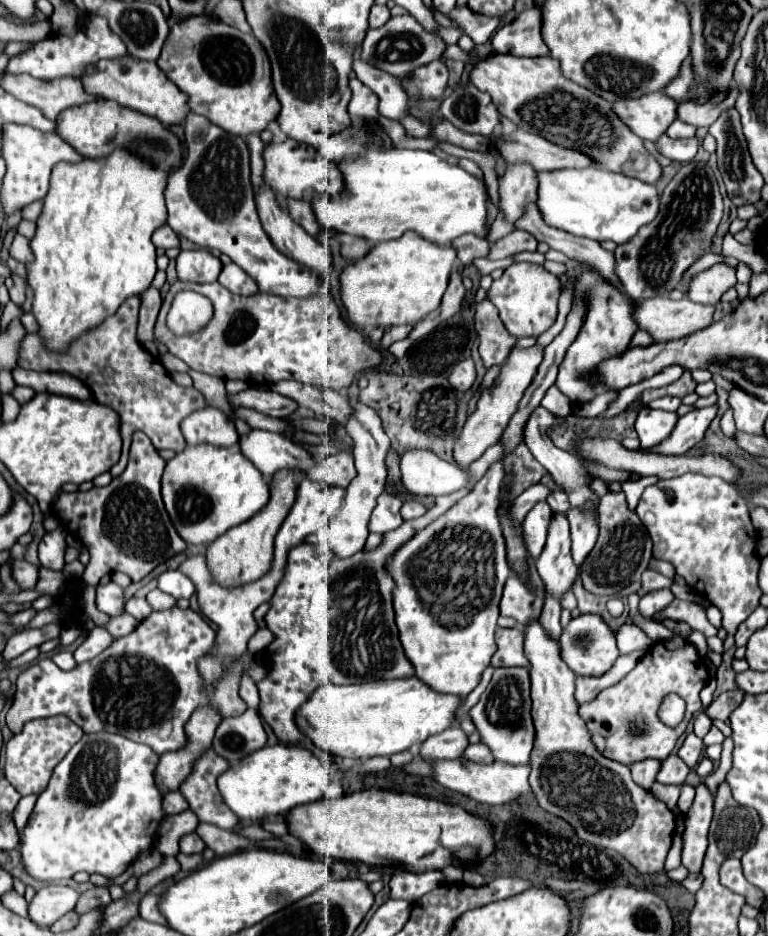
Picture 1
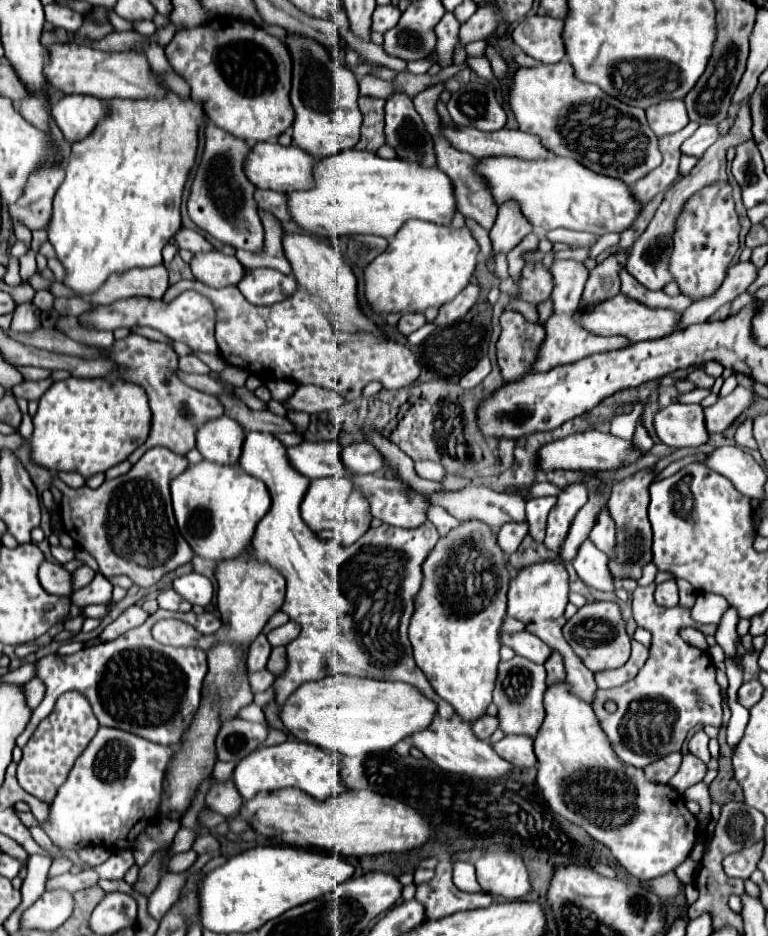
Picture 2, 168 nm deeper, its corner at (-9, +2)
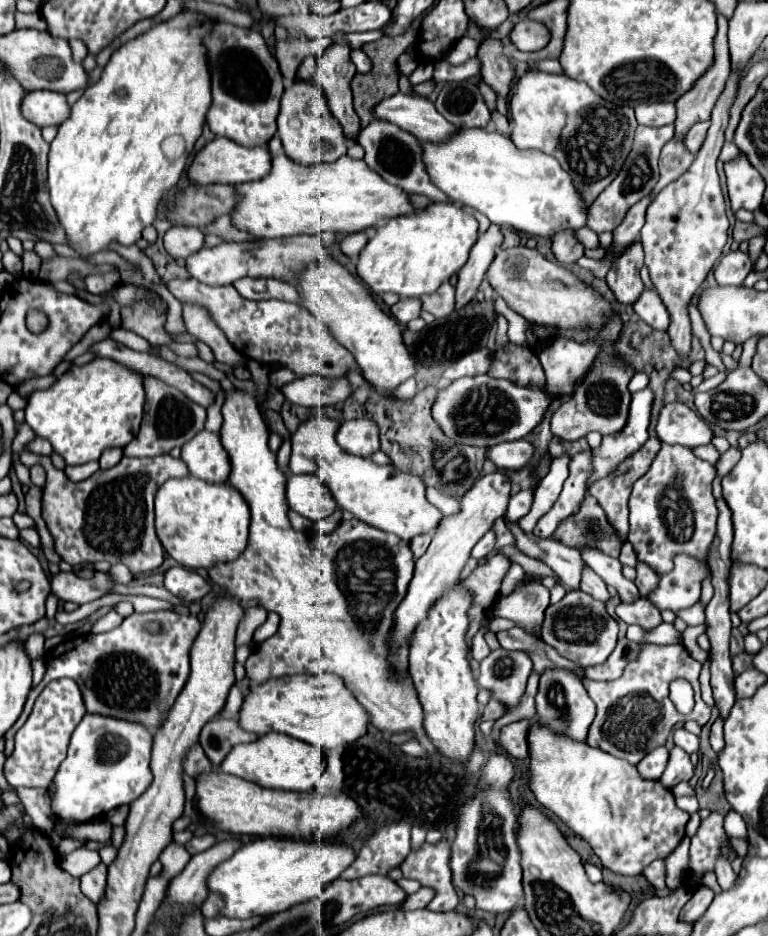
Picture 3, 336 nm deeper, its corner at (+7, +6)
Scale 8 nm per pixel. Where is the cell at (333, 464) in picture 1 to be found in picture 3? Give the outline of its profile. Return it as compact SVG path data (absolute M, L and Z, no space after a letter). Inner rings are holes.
M350 419L344 421L336 435L340 447L344 447L352 455L370 457L374 451L380 449L378 425L370 419Z

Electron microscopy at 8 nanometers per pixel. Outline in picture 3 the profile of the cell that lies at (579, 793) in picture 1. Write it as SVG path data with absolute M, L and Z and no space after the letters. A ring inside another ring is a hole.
M534 721L534 725L532 725L532 729L530 729L528 743L530 743L530 789L534 791L538 803L540 803L542 807L550 809L552 813L556 813L576 835L580 835L580 837L594 849L594 853L600 857L600 861L602 861L604 867L608 867L608 869L612 869L614 873L620 873L620 875L640 875L646 865L650 865L650 863L656 861L656 859L668 857L668 855L678 847L678 843L682 841L682 837L684 837L684 827L686 827L690 815L688 815L686 811L682 811L682 809L676 807L672 791L666 789L660 781L642 779L640 773L638 773L638 769L636 769L634 765L630 765L628 761L618 759L618 757L612 757L610 753L604 753L604 751L600 751L600 749L592 749L590 745L580 745L580 743L576 743L576 741L564 737L564 735L556 735L556 733L552 733L552 729L540 727L536 721Z

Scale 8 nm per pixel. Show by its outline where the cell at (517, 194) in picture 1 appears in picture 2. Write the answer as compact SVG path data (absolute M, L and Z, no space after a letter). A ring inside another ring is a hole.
M504 201L498 207L498 217L496 223L490 231L490 239L494 243L494 253L498 251L510 251L514 245L522 241L532 231L532 223L524 217L520 205L516 201Z

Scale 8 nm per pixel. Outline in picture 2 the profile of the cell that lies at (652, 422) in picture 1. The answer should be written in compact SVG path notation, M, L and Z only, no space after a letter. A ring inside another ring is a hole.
M674 403L660 409L654 417L654 429L658 439L674 449L700 447L708 441L700 405Z

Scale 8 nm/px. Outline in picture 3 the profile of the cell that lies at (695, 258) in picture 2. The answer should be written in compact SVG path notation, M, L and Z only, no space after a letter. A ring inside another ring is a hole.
M734 69L726 81L724 93L718 97L712 117L710 117L710 129L704 145L696 153L694 163L690 169L672 181L668 187L664 187L652 205L646 211L646 225L642 227L640 241L646 253L646 267L650 271L650 279L668 307L670 313L670 341L672 347L680 357L690 355L690 319L686 313L686 305L694 297L694 293L700 289L702 281L706 279L708 271L714 267L714 263L722 255L722 247L726 245L728 237L728 219L724 213L724 197L716 173L716 159L720 155L720 149L724 145L724 131L728 127L728 113L738 93L738 83L742 79L742 69Z

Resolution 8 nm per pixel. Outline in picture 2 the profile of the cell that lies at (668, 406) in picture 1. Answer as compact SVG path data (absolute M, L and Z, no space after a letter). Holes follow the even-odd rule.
M696 389L696 391L690 391L690 393L680 393L678 403L700 403L708 395L710 395L710 389Z

